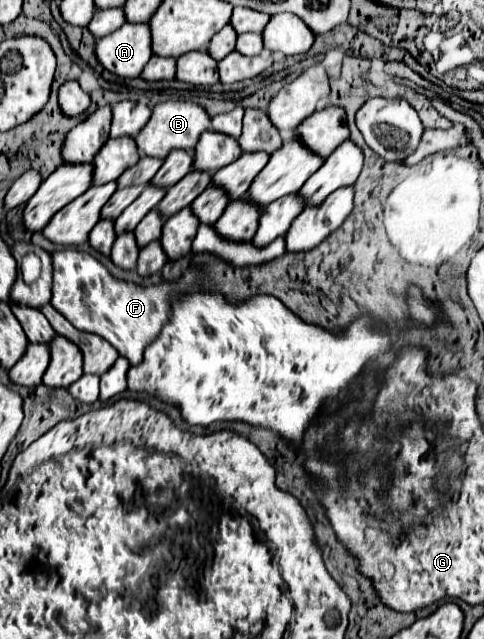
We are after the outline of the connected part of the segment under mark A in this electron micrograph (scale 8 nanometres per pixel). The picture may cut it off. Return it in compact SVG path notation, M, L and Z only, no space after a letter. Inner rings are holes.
M124 23L96 43L96 55L108 71L120 77L138 77L152 57L150 35L146 23Z

